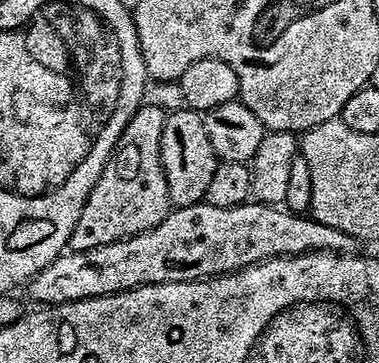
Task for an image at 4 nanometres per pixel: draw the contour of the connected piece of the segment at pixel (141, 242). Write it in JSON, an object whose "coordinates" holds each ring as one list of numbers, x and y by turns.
{"coordinates":[[202,202,190,208,176,209,157,228,132,236,130,240,120,240,86,252,66,251,55,262,51,262,51,266,44,268,29,281,27,291,37,306,74,304,80,300,133,292,136,288,146,288,148,284,184,284,187,280,185,272,192,268,197,280,207,280,239,272,242,268,254,268,267,260,307,256,310,252,353,254,358,248,359,241,354,236,348,236,331,226,323,226,315,219,294,214,281,206,250,202,238,208,220,208]]}

